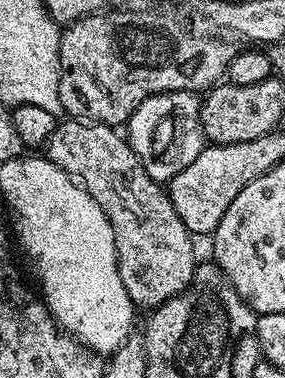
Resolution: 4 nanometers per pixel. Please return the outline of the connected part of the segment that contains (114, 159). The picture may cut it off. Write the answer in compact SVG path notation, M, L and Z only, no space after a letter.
M75 118L61 119L54 134L46 142L47 155L61 170L70 174L73 180L83 184L90 198L94 198L94 202L102 206L114 230L114 246L118 258L118 274L122 274L122 286L126 286L126 294L130 294L137 309L151 310L188 289L198 263L196 248L192 245L194 236L184 225L182 218L178 218L178 210L174 210L167 191L148 177L127 139L116 132L119 131L111 124L93 124Z

